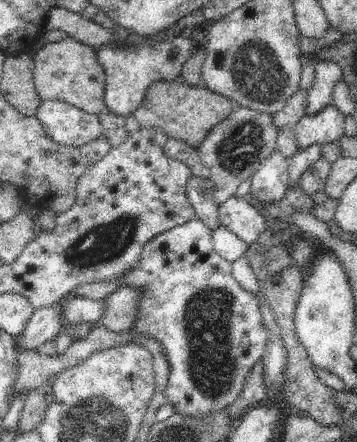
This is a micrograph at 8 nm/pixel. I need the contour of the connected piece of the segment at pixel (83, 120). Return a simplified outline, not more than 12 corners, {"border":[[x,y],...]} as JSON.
{"border":[[43,100],[34,117],[52,140],[86,146],[104,132],[97,114]]}

